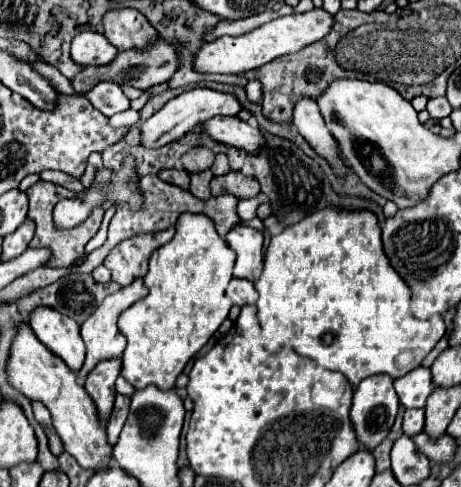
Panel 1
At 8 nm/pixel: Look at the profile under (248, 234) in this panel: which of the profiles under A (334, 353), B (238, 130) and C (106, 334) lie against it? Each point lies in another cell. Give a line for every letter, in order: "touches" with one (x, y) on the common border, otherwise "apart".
A: touches (262, 267)
B: apart
C: apart

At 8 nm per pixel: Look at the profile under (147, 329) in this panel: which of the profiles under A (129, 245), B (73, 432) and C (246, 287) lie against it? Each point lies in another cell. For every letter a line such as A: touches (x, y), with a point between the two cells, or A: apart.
A: touches (159, 248)
B: apart
C: touches (225, 292)

